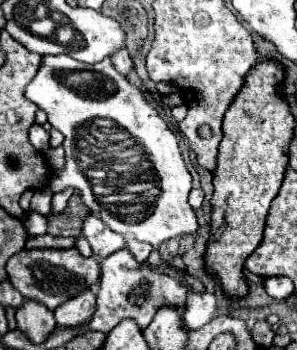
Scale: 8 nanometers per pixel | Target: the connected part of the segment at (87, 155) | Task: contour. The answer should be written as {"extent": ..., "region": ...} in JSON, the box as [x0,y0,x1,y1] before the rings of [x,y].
{"extent":[25,55,197,249],"region":[[[43,55],[37,75],[27,85],[25,97],[47,113],[47,121],[53,129],[65,135],[63,149],[67,163],[51,177],[47,185],[51,193],[59,193],[65,187],[75,187],[91,213],[97,215],[111,231],[131,235],[137,241],[153,245],[153,249],[159,249],[165,239],[197,231],[195,211],[187,203],[187,195],[191,191],[191,173],[181,157],[175,133],[159,117],[159,111],[149,103],[145,91],[133,85],[127,75],[111,67],[109,57],[101,63],[85,65],[69,55]]]}

